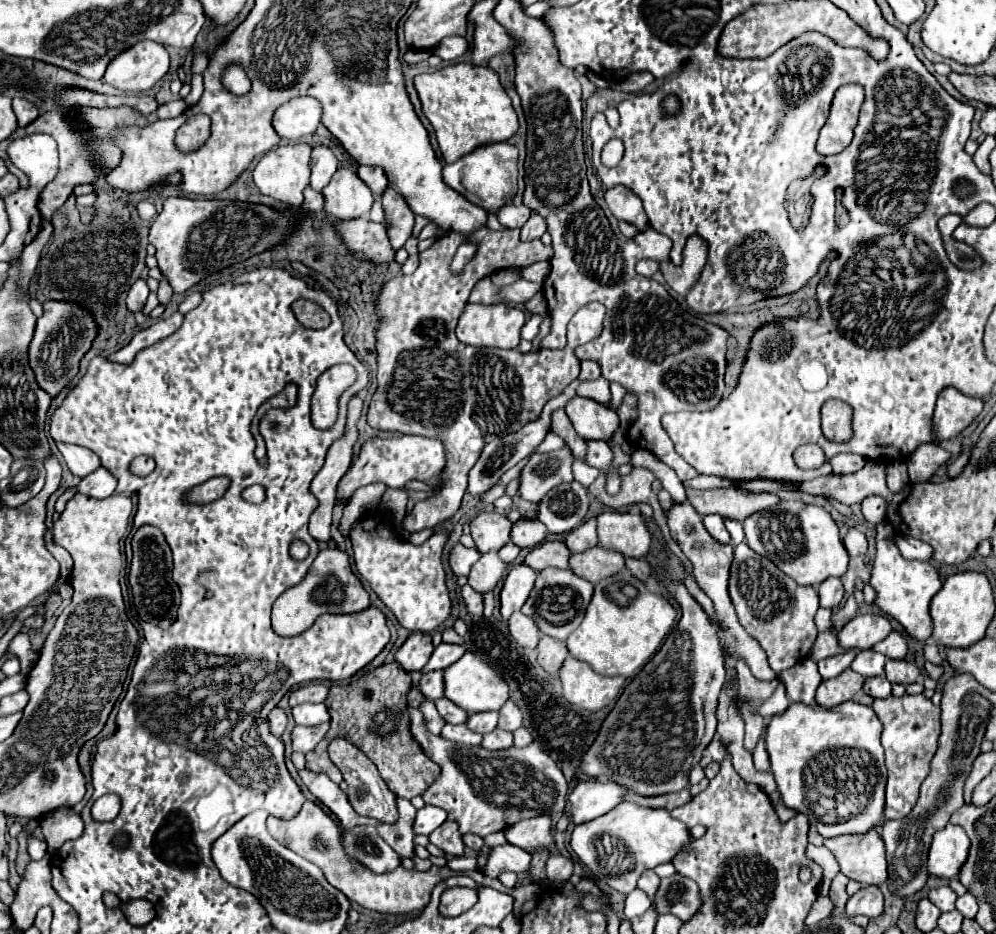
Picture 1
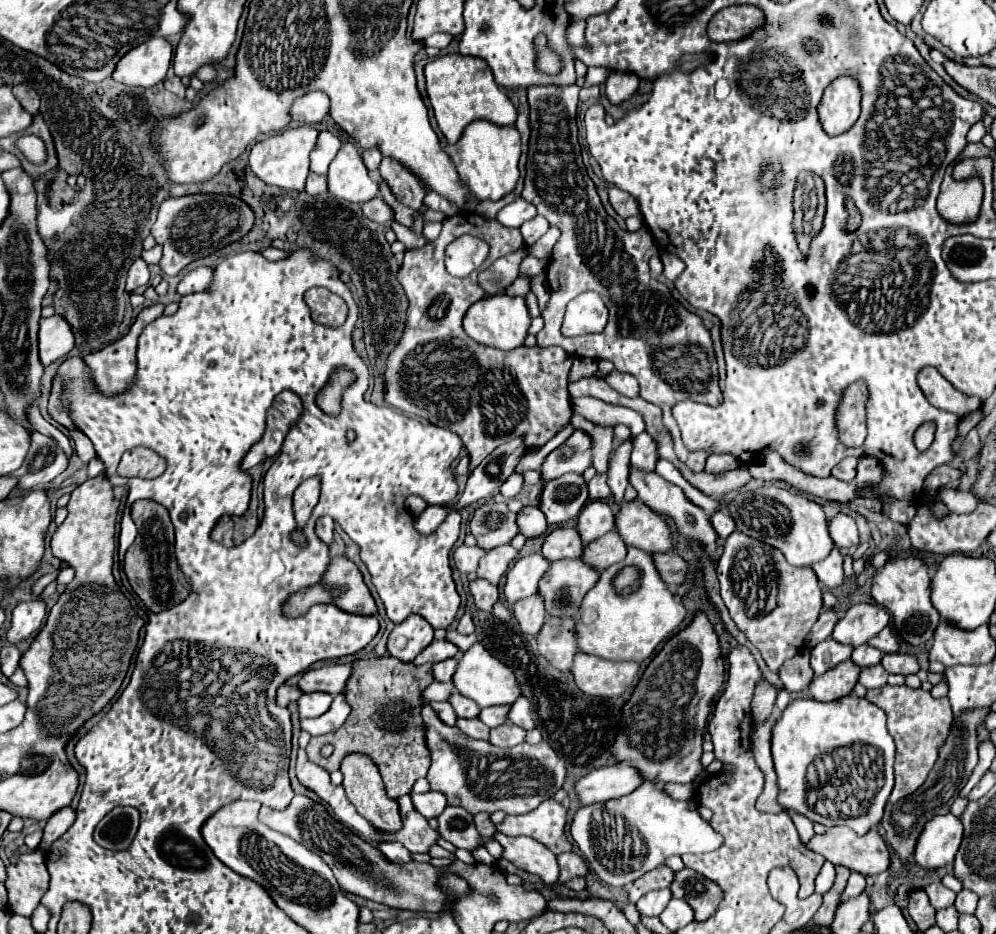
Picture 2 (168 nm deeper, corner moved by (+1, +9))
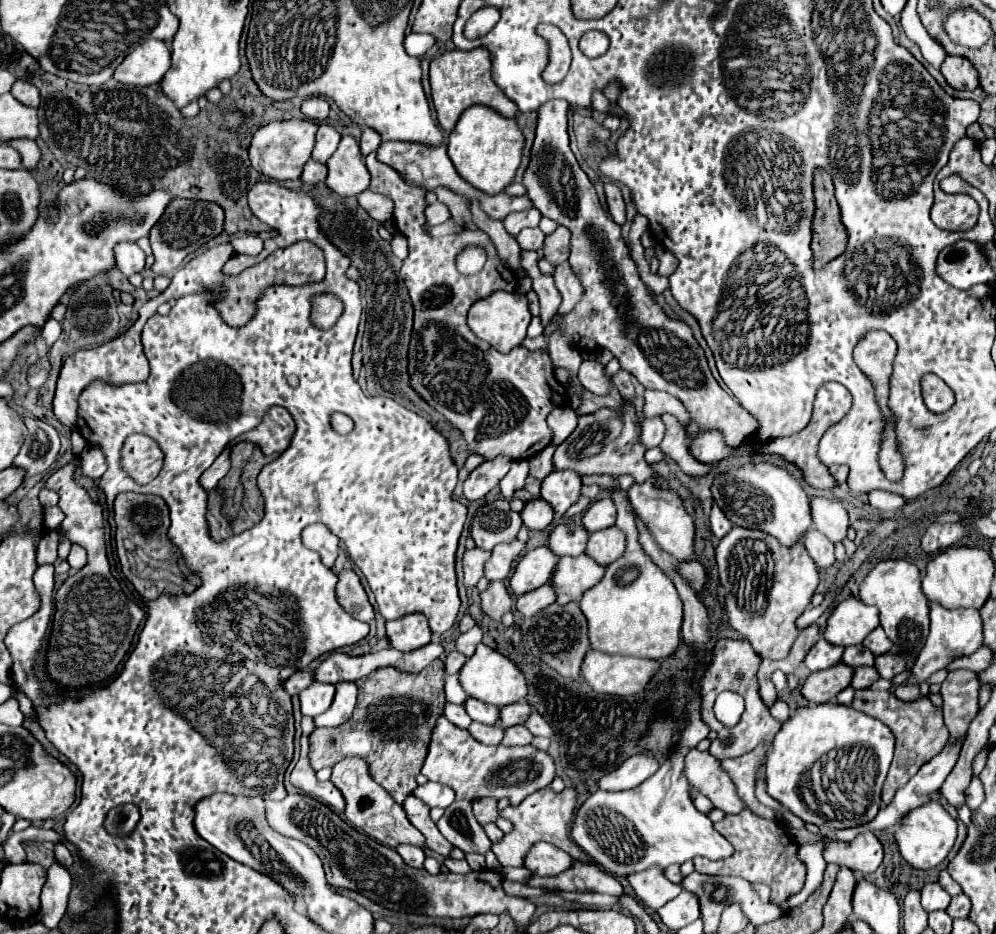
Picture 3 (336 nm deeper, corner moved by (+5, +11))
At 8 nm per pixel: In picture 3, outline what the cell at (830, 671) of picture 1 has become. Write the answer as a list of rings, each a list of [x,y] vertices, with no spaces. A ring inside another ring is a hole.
[[[820,638],[806,654],[804,664],[810,668],[810,672],[818,672],[818,670],[838,664],[842,660],[842,652],[844,652],[844,646],[834,646],[826,642],[824,638]]]

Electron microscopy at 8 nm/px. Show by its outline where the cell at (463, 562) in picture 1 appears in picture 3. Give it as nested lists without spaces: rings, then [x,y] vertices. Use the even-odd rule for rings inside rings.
[[[472,548],[464,552],[462,558],[462,568],[464,568],[464,584],[468,588],[474,588],[476,582],[482,578],[484,562],[490,558],[490,552],[484,552],[480,548]]]

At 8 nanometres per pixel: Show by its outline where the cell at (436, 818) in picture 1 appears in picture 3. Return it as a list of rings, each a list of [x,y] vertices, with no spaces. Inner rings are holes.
[[[426,782],[424,786],[418,786],[412,794],[420,798],[428,808],[448,808],[454,802],[454,790],[436,782]]]

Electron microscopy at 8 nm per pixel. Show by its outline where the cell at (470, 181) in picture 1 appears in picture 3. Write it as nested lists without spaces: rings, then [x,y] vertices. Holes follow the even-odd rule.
[[[470,106],[462,120],[458,120],[454,132],[448,136],[448,156],[458,170],[458,174],[472,184],[474,188],[482,190],[484,194],[500,194],[512,182],[518,166],[520,166],[520,152],[524,146],[524,136],[514,118],[498,116],[492,108]]]

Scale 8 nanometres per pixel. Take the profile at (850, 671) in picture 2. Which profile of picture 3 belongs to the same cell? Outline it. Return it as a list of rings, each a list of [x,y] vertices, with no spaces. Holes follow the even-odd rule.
[[[844,662],[830,666],[826,670],[814,672],[806,678],[806,682],[802,684],[802,696],[810,702],[810,704],[824,704],[824,702],[834,702],[836,694],[840,690],[844,690],[850,680],[852,680],[852,668],[846,666]]]

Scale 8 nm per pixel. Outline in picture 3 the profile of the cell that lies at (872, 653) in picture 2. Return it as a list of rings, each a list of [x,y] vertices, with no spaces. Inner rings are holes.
[[[862,644],[846,646],[844,656],[842,656],[842,662],[848,664],[850,668],[858,668],[858,666],[874,666],[874,654],[872,654],[866,646],[862,646]]]

